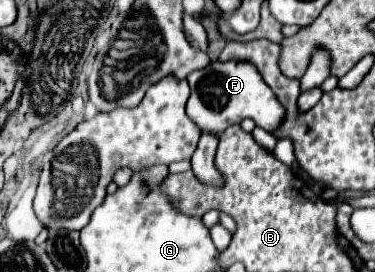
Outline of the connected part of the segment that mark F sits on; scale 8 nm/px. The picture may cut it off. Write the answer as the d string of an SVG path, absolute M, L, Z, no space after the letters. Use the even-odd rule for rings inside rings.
M215 61L205 69L193 71L189 77L191 97L187 101L187 115L201 129L201 133L223 133L227 127L241 123L241 119L251 117L259 127L271 131L277 129L285 117L285 109L277 97L267 89L259 71L245 61Z

